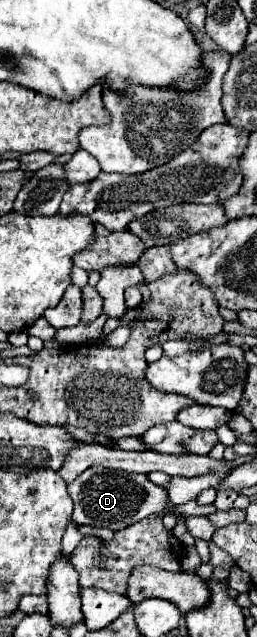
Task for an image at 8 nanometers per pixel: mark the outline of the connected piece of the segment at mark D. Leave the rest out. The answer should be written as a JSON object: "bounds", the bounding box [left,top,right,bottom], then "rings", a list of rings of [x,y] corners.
{"bounds":[68,466,216,542],"rings":[[[94,466],[94,468],[84,470],[74,482],[68,484],[68,494],[74,502],[72,520],[76,524],[122,530],[148,516],[164,518],[166,514],[174,514],[176,520],[182,520],[186,524],[188,532],[194,538],[202,538],[208,542],[216,530],[214,524],[206,516],[186,516],[182,512],[176,512],[174,504],[168,498],[168,492],[162,486],[152,484],[144,474],[132,474],[124,470],[108,470],[102,466]]]}

